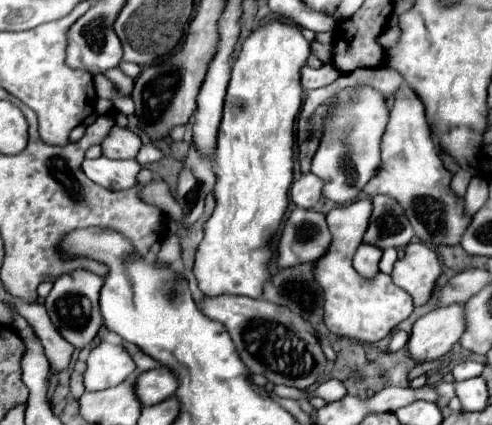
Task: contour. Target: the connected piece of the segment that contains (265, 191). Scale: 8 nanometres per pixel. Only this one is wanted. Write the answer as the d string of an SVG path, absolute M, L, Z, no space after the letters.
M269 22L255 30L245 42L233 64L223 118L217 136L215 164L217 184L213 190L215 210L205 222L205 238L195 254L193 274L201 292L207 296L233 294L261 298L263 286L271 274L267 270L273 250L267 250L273 234L279 230L289 206L289 186L293 182L293 146L295 146L295 118L301 108L301 66L307 62L309 42L301 36L295 24Z

